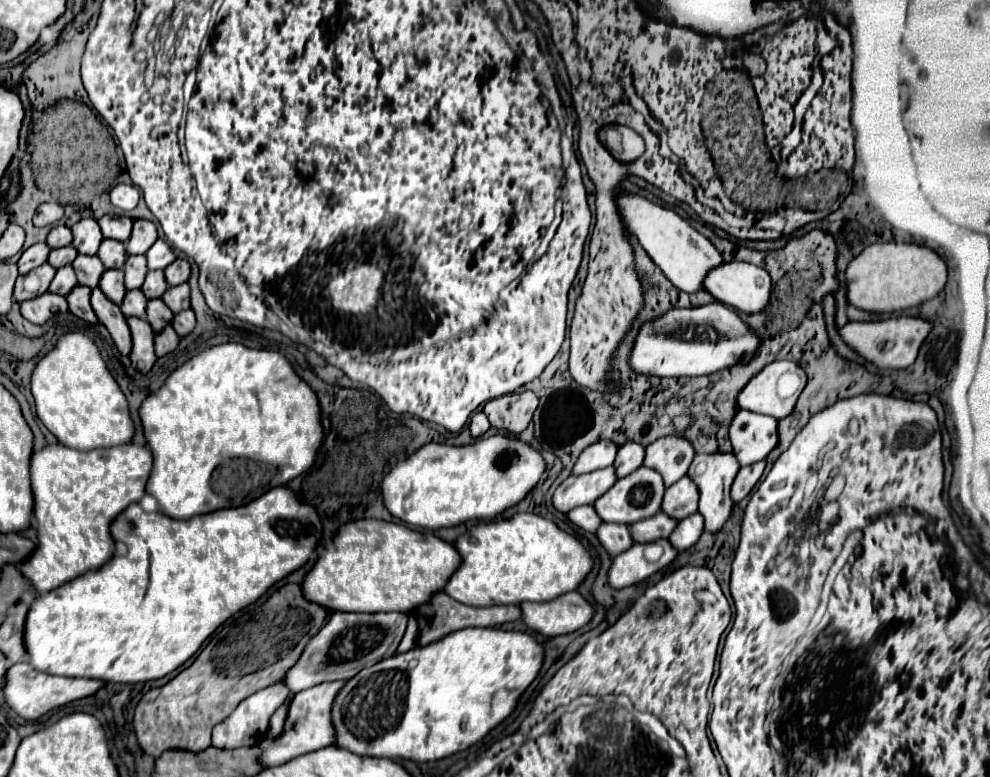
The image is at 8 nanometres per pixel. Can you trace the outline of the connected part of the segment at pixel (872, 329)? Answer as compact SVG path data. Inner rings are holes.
M891 317L885 321L869 321L869 323L847 323L839 329L841 339L865 361L873 363L879 369L905 369L913 365L921 343L925 341L931 323L915 317Z

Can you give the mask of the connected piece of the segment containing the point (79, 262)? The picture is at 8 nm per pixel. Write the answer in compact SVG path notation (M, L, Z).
M77 255L77 259L73 261L73 269L77 273L77 281L81 285L87 285L91 289L97 287L101 273L105 271L103 263L93 255L93 257L85 257L85 255Z

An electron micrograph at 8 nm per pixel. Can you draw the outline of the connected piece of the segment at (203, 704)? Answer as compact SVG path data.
M285 583L269 593L267 601L259 607L259 613L245 625L233 625L227 635L219 637L219 641L209 643L201 649L197 659L183 669L177 677L173 677L163 687L149 689L135 707L133 715L133 731L141 749L151 755L159 757L165 749L187 749L187 751L203 751L211 745L211 729L213 725L221 723L231 715L239 701L249 697L261 687L277 683L283 679L285 671L297 661L297 653L301 653L303 637L311 637L319 631L319 627L327 619L327 609L321 605L309 603L301 597L301 589L297 583Z

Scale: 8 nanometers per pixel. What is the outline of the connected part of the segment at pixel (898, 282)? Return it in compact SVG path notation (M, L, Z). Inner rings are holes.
M875 243L865 247L847 265L847 303L861 311L891 315L935 297L943 289L945 279L947 267L935 251L913 243Z

